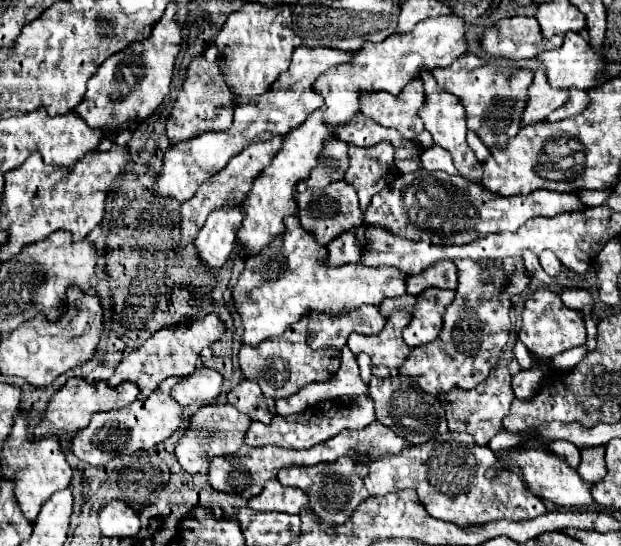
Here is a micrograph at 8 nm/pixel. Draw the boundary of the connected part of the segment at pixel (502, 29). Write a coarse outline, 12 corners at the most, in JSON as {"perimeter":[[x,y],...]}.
{"perimeter":[[534,16],[486,26],[480,48],[522,60],[560,48],[546,40]]}

